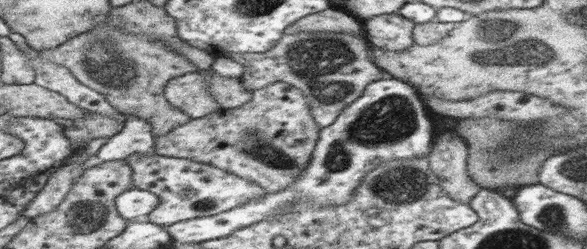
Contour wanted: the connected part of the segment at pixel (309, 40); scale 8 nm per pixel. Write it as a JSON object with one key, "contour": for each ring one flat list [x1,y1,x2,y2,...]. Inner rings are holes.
{"contour":[[297,32,283,35,273,49,265,53,231,53,234,62,249,62,249,70,257,70,263,84,277,81,299,87,310,100,310,109,319,126,328,127,342,114,351,102,355,102,364,93,371,82,382,80,385,72,371,62,369,48,365,48,363,37,341,32],[383,74,383,76,381,76],[347,86,347,94,337,96,337,88]]}

